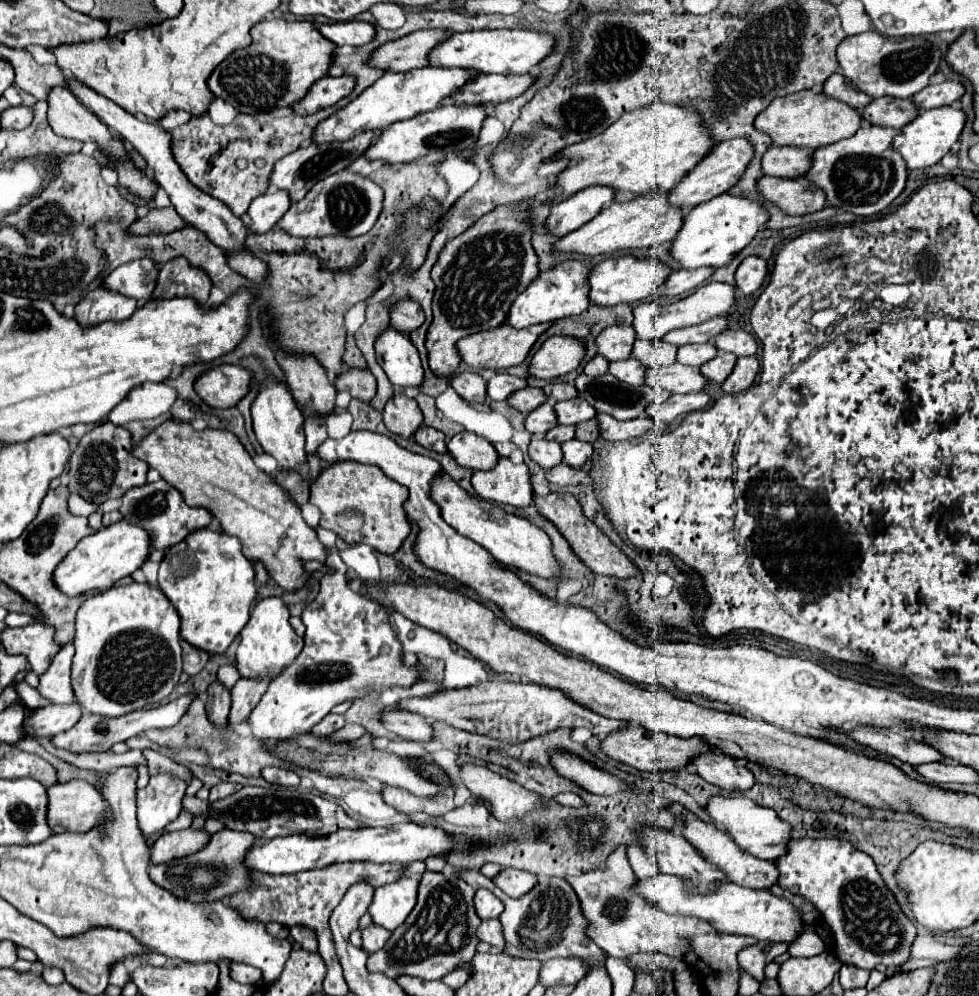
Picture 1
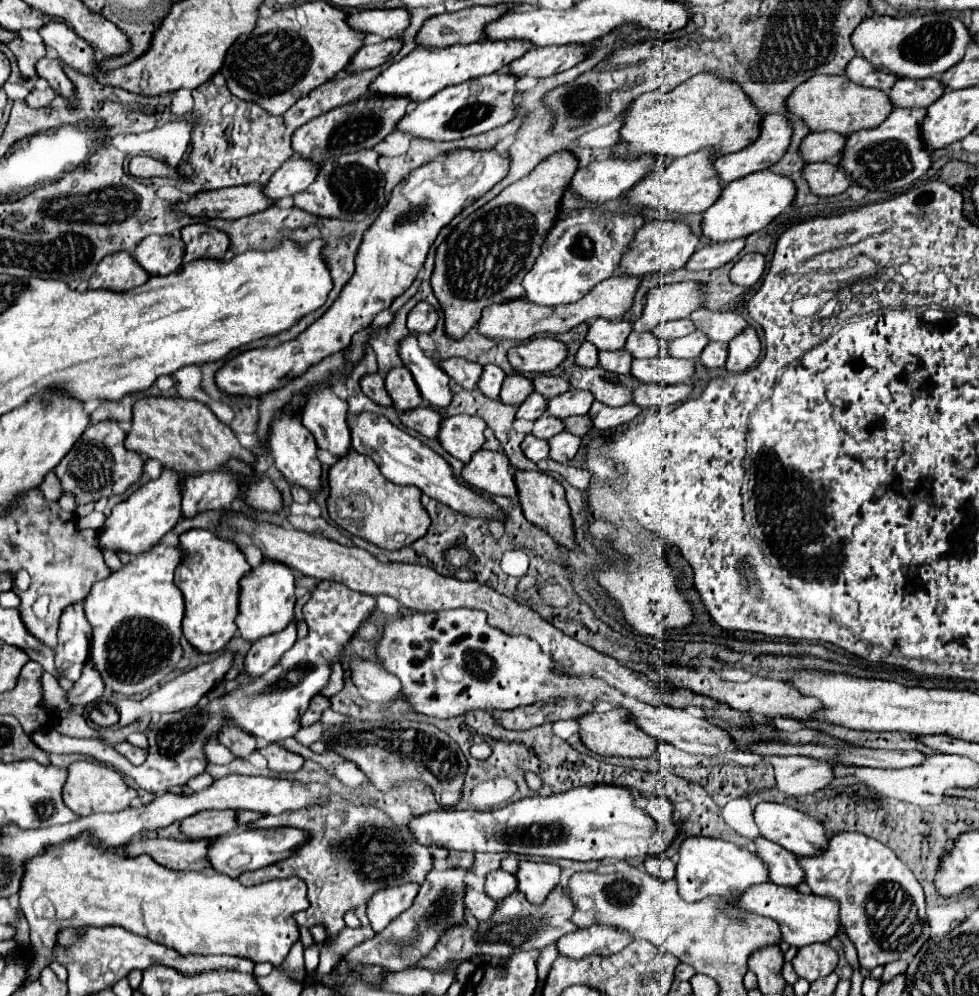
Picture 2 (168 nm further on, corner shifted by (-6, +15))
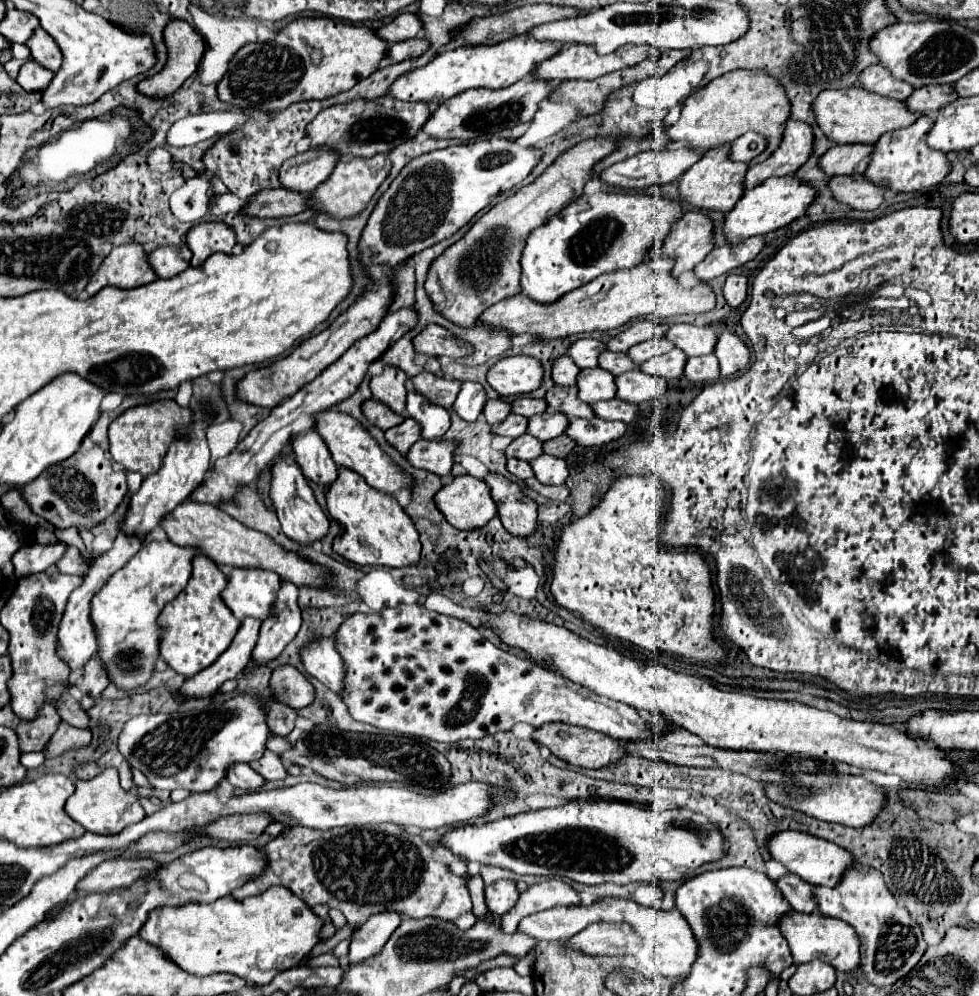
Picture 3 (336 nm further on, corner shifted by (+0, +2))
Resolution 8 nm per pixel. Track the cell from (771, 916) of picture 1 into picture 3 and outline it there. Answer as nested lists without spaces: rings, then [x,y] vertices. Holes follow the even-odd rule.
[[[793,911],[793,913],[785,915],[779,921],[779,925],[781,925],[785,939],[789,941],[795,965],[809,963],[813,959],[823,959],[823,961],[831,963],[841,973],[847,973],[847,975],[857,973],[857,969],[861,965],[861,959],[859,959],[859,945],[861,943],[859,943],[859,937],[851,929],[849,923],[833,919],[833,917],[823,917],[819,911],[813,911],[813,913]]]

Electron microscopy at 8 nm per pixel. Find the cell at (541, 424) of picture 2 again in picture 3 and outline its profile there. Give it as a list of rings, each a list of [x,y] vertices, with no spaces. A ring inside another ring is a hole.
[[[525,433],[517,439],[511,441],[511,445],[505,449],[507,457],[515,457],[521,461],[533,461],[535,457],[539,457],[543,453],[543,445],[541,441],[537,441],[533,435]]]

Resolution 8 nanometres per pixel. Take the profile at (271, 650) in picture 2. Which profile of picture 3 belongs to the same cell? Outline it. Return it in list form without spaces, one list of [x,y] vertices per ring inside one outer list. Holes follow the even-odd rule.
[[[283,579],[281,589],[277,591],[277,601],[273,603],[273,617],[269,621],[263,621],[259,641],[253,651],[253,661],[257,661],[257,665],[267,665],[271,659],[275,659],[297,635],[301,627],[301,609],[297,605],[297,595],[299,587]]]

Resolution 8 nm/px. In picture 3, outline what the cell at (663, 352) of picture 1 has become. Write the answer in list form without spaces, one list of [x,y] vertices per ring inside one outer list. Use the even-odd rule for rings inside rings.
[[[605,351],[601,353],[601,357],[597,359],[599,361],[599,367],[609,371],[611,375],[621,375],[625,371],[631,371],[635,369],[635,363],[625,355],[625,353],[613,353],[613,351]]]

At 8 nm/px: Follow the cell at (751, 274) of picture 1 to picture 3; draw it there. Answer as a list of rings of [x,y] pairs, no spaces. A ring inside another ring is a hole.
[[[729,275],[723,287],[725,293],[725,301],[729,307],[739,307],[745,297],[747,297],[747,277],[745,275]]]

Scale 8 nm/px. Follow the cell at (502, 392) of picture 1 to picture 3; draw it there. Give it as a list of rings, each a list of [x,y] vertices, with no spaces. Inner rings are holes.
[[[463,383],[451,411],[455,411],[463,421],[475,421],[485,405],[487,397],[485,397],[485,389],[479,383]]]

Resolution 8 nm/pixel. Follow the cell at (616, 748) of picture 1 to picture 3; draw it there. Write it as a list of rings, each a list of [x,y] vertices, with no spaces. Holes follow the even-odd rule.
[[[557,721],[549,723],[549,725],[541,725],[541,729],[535,729],[533,731],[533,741],[537,741],[537,745],[545,745],[555,757],[567,761],[569,765],[587,767],[587,769],[607,767],[607,765],[619,761],[625,755],[623,747],[615,739],[611,739],[609,735],[591,731],[591,729],[581,729],[581,727],[557,723]]]

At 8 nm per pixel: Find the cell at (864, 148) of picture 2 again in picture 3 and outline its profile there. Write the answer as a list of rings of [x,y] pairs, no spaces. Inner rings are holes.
[[[923,115],[905,129],[885,133],[875,143],[875,151],[873,151],[873,157],[871,157],[871,163],[865,171],[865,175],[873,183],[887,185],[893,191],[919,191],[925,187],[939,185],[949,175],[951,163],[945,153],[937,153],[935,149],[929,149],[929,145],[925,145],[925,133],[929,133],[931,123],[933,123],[933,119]]]

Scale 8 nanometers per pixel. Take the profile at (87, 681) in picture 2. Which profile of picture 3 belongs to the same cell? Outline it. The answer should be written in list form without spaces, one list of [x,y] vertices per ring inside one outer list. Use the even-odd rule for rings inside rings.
[[[93,655],[85,667],[83,667],[83,675],[77,679],[75,687],[83,693],[89,695],[93,699],[97,699],[103,689],[109,685],[109,675],[105,673],[105,665],[101,665],[101,659],[97,655]]]

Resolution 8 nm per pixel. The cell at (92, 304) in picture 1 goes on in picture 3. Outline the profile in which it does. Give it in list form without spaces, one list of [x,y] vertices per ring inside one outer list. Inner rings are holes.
[[[129,243],[129,245],[121,245],[113,249],[105,257],[101,267],[97,269],[97,273],[93,273],[89,281],[87,293],[95,295],[107,285],[131,289],[131,287],[147,285],[155,279],[157,275],[153,273],[153,267],[147,261],[147,253],[143,251],[143,245]]]

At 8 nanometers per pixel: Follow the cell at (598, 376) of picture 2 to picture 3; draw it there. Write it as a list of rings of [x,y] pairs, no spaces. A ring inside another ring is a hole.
[[[563,387],[563,391],[567,391],[565,399],[561,399],[561,405],[557,407],[559,413],[571,417],[581,417],[581,419],[591,419],[595,413],[591,409],[591,405],[583,403],[577,399],[577,387]]]

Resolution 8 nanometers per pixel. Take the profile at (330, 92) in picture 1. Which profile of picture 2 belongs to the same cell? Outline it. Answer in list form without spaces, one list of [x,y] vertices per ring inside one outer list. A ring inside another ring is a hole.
[[[383,40],[381,44],[375,44],[375,46],[363,46],[349,62],[347,66],[347,72],[349,74],[355,74],[355,72],[363,72],[363,70],[369,70],[369,68],[375,68],[375,66],[381,66],[385,64],[391,56],[395,56],[401,48],[401,42],[399,40]]]

